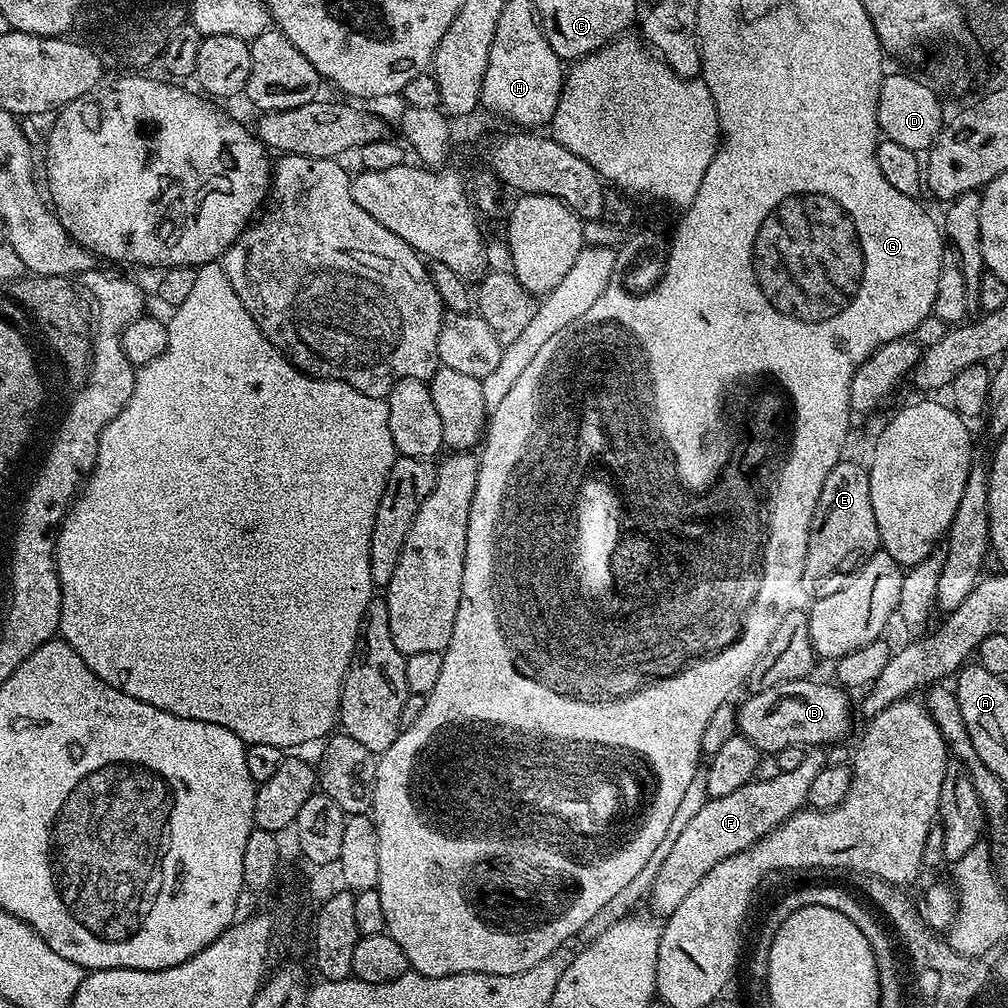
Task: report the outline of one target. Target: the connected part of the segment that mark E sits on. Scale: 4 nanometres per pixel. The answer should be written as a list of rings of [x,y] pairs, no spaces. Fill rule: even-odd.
[[[840,459],[834,466],[834,470],[826,474],[826,482],[822,482],[822,494],[818,494],[818,506],[810,522],[810,542],[806,546],[806,566],[802,566],[800,583],[800,592],[808,595],[809,601],[826,598],[826,594],[834,594],[842,590],[842,586],[846,586],[851,576],[880,548],[878,522],[874,522],[874,506],[870,506],[868,469],[863,463],[855,464],[848,459]]]

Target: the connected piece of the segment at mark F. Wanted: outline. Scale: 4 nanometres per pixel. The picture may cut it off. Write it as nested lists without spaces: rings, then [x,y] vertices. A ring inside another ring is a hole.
[[[812,746],[805,751],[802,763],[794,770],[780,772],[778,778],[754,778],[730,794],[708,798],[702,810],[683,828],[666,862],[658,871],[658,876],[654,878],[650,893],[651,911],[660,918],[674,914],[674,910],[682,906],[686,894],[690,894],[690,890],[694,890],[694,886],[698,886],[698,882],[702,882],[702,878],[706,878],[714,866],[718,866],[718,862],[754,846],[766,834],[770,834],[770,830],[805,807],[808,804],[810,785],[825,763],[825,749]]]

